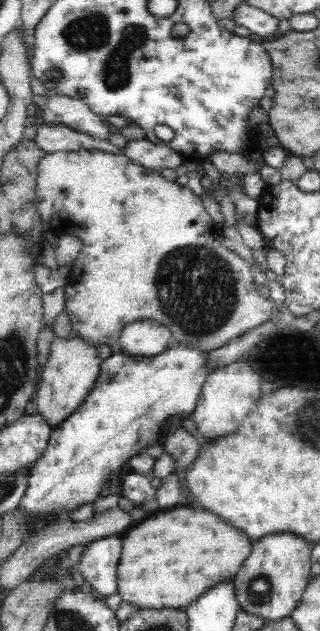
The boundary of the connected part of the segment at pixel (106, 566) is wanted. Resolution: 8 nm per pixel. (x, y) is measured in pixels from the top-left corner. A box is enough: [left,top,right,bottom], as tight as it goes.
[77,536,122,599]

